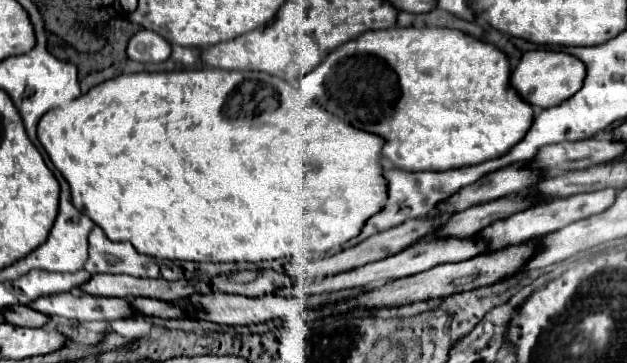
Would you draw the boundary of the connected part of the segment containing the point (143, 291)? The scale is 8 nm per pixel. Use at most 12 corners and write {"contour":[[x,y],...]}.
{"contour":[[94,274],[84,292],[178,302],[196,294],[188,282]]}

